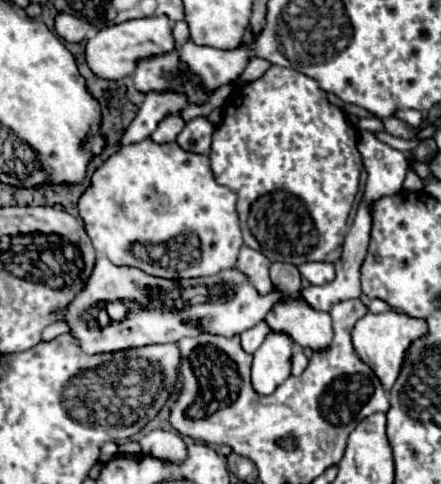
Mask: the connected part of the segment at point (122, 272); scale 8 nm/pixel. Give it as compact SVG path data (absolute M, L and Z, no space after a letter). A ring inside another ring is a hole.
M97 257L95 269L91 273L91 279L87 281L85 289L75 297L75 301L65 309L65 321L71 327L71 333L81 341L83 349L87 353L105 353L105 351L121 351L129 347L143 347L143 345L153 345L153 343L175 343L183 337L197 337L201 331L209 331L211 335L221 335L221 337L235 337L249 327L255 327L265 319L265 315L285 297L283 291L273 289L267 295L261 295L253 283L249 283L249 277L241 271L225 269L213 277L199 277L195 279L193 285L203 283L203 285L215 285L221 283L229 289L231 295L227 295L225 301L215 301L215 303L199 303L199 305L189 305L185 309L173 311L167 305L163 305L159 299L151 297L151 291L171 291L173 281L151 277L139 269L133 267L117 267L113 265L107 257ZM105 301L131 301L133 311L127 315L125 321L121 323L109 323L105 327L101 325L89 325L85 319L85 311L91 307L105 303Z

